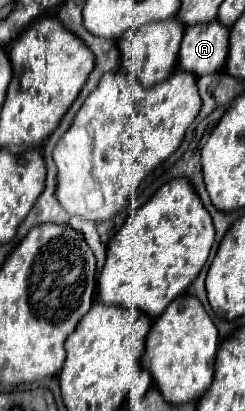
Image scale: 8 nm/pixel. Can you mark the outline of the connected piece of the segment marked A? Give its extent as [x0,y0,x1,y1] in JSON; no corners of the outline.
[179,20,229,76]

